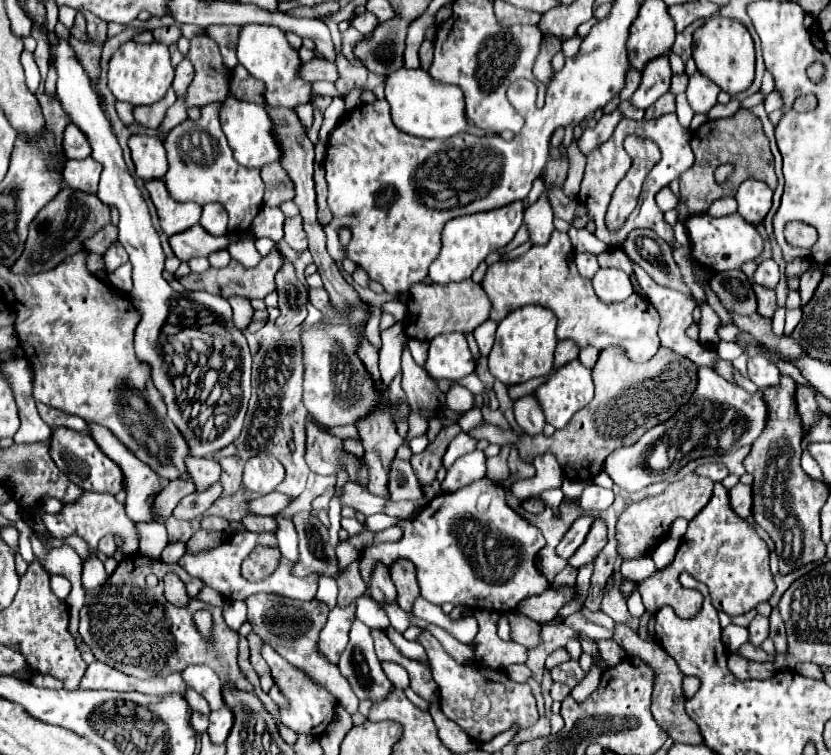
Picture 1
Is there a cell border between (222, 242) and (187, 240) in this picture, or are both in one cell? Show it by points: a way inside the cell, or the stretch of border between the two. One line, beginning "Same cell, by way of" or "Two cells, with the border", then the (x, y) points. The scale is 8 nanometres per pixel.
Same cell, by way of (204, 245)

